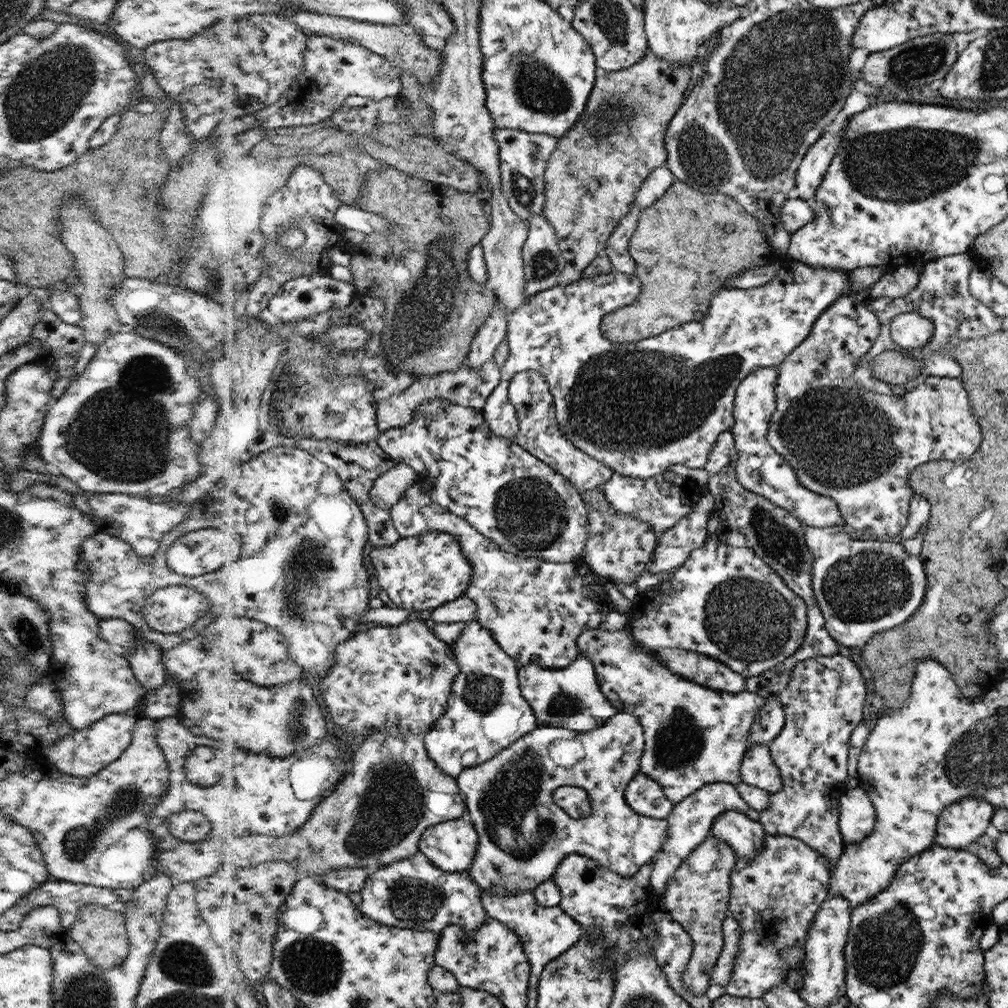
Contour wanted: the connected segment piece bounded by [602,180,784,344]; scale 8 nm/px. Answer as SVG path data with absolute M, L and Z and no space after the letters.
M678 180L674 181L670 185L670 188L660 198L656 199L656 202L653 202L650 206L643 208L640 211L636 228L628 243L628 250L637 263L635 275L636 278L639 278L642 281L642 291L640 291L635 303L628 304L627 307L620 308L619 311L609 312L604 316L602 322L603 335L613 343L630 344L639 340L644 340L645 338L650 338L651 336L662 334L668 329L673 329L684 323L700 322L701 320L704 320L710 313L709 309L711 308L711 300L713 299L713 296L715 296L718 290L729 286L726 282L728 282L730 276L741 274L741 272L751 270L751 268L756 268L757 266L776 265L783 261L784 258L780 252L776 252L776 247L769 243L765 226L767 226L767 224L764 224L763 220L760 220L759 217L755 217L752 213L746 212L744 208L727 194L722 194L720 192L704 192L692 188L685 182L680 182Z

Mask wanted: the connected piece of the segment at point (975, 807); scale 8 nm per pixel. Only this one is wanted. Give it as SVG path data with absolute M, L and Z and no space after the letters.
M964 798L951 804L939 815L938 835L935 838L935 844L944 848L973 849L978 838L986 832L995 812L995 808L987 800L981 798Z

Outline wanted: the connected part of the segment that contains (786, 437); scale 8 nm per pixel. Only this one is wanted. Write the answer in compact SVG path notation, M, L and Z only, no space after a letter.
M842 295L838 297L822 315L816 319L812 327L811 334L795 348L777 368L780 372L780 388L775 388L776 396L780 396L780 408L775 408L776 416L772 416L772 432L767 433L767 439L772 440L772 444L776 444L776 452L780 452L780 456L788 456L788 463L792 464L792 468L796 468L796 476L800 476L799 484L804 484L804 488L812 488L812 492L819 493L822 496L831 497L839 505L840 512L843 513L843 519L846 525L852 526L854 530L859 530L869 537L875 539L887 539L895 537L901 532L910 519L910 504L914 498L912 487L910 484L911 472L917 467L922 466L931 461L957 461L967 459L975 454L978 446L981 446L982 432L970 406L970 394L963 387L960 378L948 378L939 376L930 376L924 380L915 390L908 392L906 395L888 396L886 394L876 394L870 392L866 388L862 388L860 384L856 384L852 380L852 373L856 369L856 363L869 352L870 347L874 344L874 340L880 334L880 323L876 313L870 308L870 303L857 301L855 295Z

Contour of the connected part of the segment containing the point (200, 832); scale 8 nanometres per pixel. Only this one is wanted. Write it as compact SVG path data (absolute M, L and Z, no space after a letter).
M198 811L176 812L170 816L169 829L172 836L188 843L207 840L212 830L209 819Z

